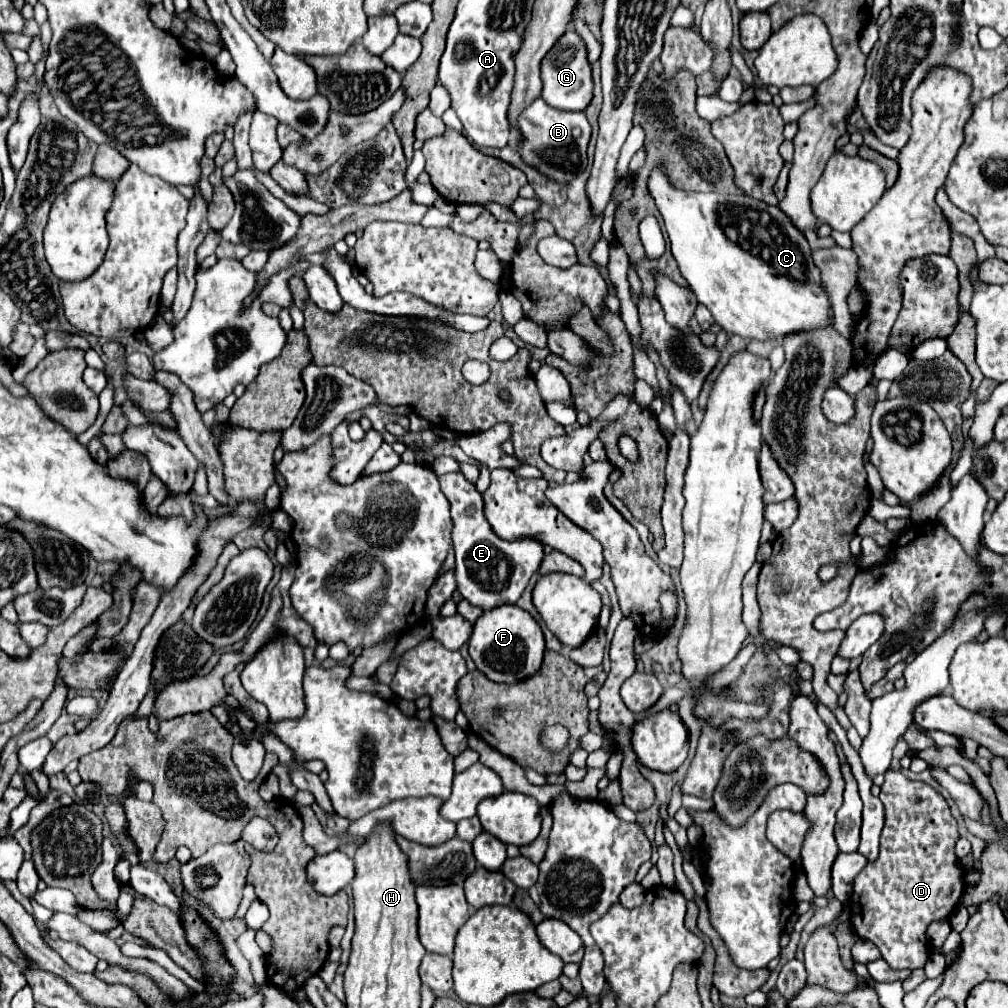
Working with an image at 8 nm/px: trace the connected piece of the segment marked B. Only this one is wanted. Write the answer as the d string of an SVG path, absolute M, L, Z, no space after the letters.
M537 99L519 117L519 129L523 135L523 141L519 143L519 153L523 161L545 177L557 183L567 183L585 171L591 125L583 111L559 111L549 107L543 99Z

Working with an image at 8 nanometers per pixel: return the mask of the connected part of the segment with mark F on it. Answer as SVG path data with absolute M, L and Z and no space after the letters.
M503 605L503 607L495 607L495 611L485 611L475 621L473 633L469 639L469 655L475 661L477 669L497 683L515 683L539 671L541 661L543 661L543 651L545 651L545 639L543 639L543 631L539 623L519 605Z

